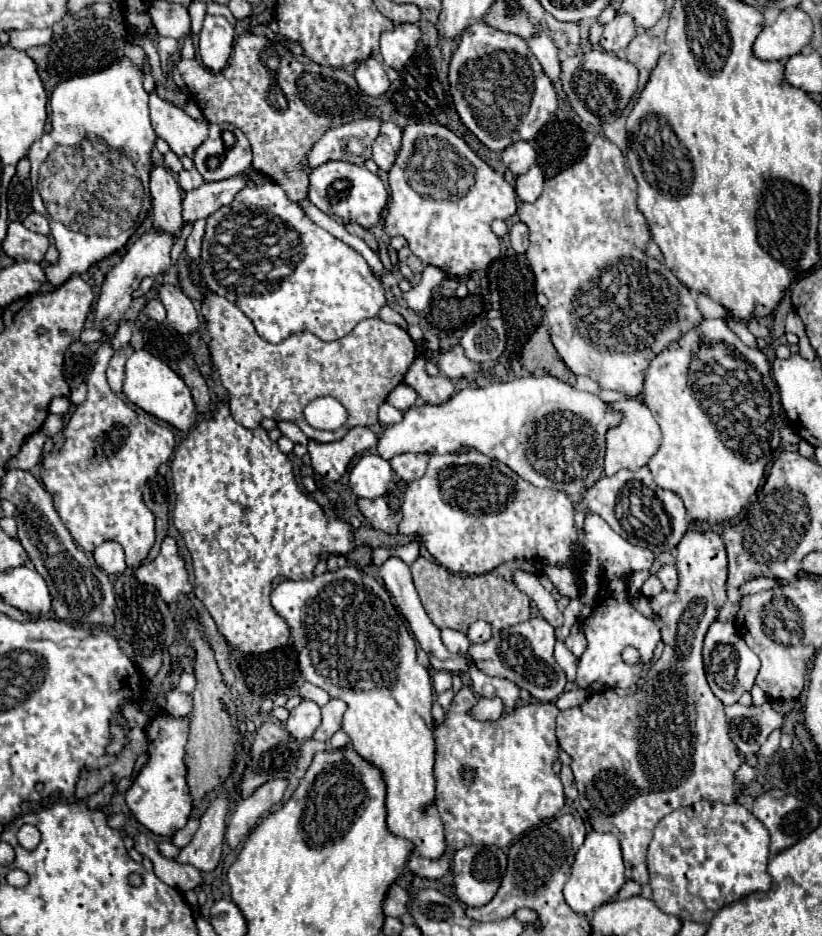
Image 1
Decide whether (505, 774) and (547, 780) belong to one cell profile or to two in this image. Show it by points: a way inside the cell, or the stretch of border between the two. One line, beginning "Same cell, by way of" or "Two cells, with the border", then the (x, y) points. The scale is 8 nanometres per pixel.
Same cell, by way of (545, 787)

